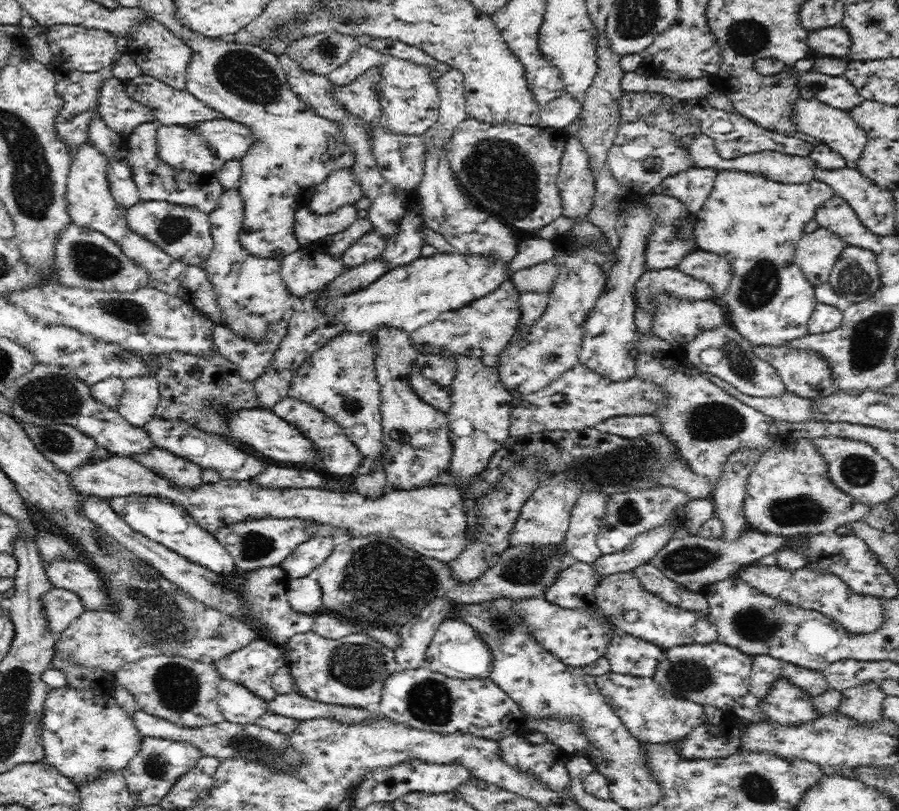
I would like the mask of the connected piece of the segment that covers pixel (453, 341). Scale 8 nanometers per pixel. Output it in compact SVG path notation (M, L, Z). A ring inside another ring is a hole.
M508 280L496 292L470 304L468 308L462 308L458 312L446 312L438 320L434 320L434 324L420 328L414 334L414 345L419 349L422 345L430 343L437 348L446 348L469 356L480 356L487 366L495 367L498 354L501 354L519 333L521 322L520 293L513 282Z

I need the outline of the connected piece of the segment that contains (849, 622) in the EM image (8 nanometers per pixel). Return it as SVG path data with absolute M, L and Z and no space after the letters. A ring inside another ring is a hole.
M752 564L738 574L748 584L759 592L771 596L776 600L788 603L803 610L815 610L830 617L846 632L854 635L864 635L878 630L881 623L881 608L879 599L861 595L849 589L849 586L834 575L818 575L808 568L800 568L796 572L782 570L778 565L757 566Z

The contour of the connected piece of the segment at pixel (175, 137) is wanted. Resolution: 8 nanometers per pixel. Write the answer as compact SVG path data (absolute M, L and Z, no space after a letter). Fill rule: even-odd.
M158 120L156 125L156 142L159 156L174 167L183 168L194 172L216 173L220 171L225 162L222 161L214 149L210 147L210 141L204 133L193 125L169 124Z

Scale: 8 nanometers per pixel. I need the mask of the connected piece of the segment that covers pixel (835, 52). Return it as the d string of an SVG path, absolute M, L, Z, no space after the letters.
M842 26L812 29L807 36L807 45L815 57L846 57L850 43Z

